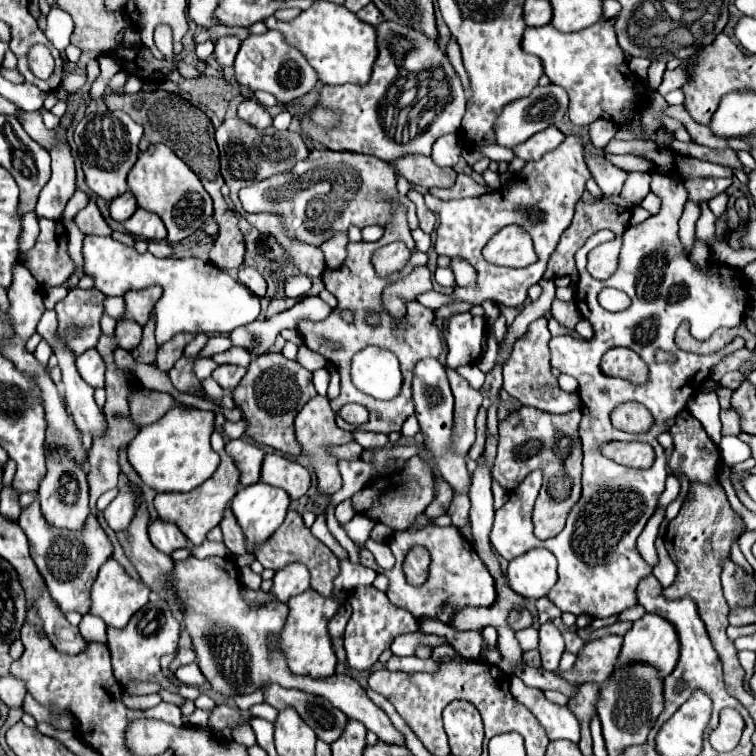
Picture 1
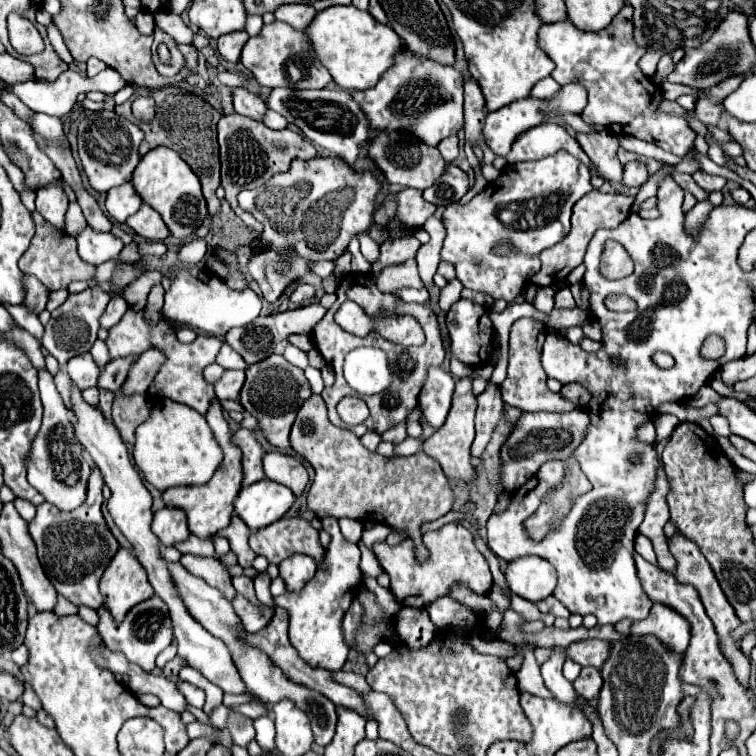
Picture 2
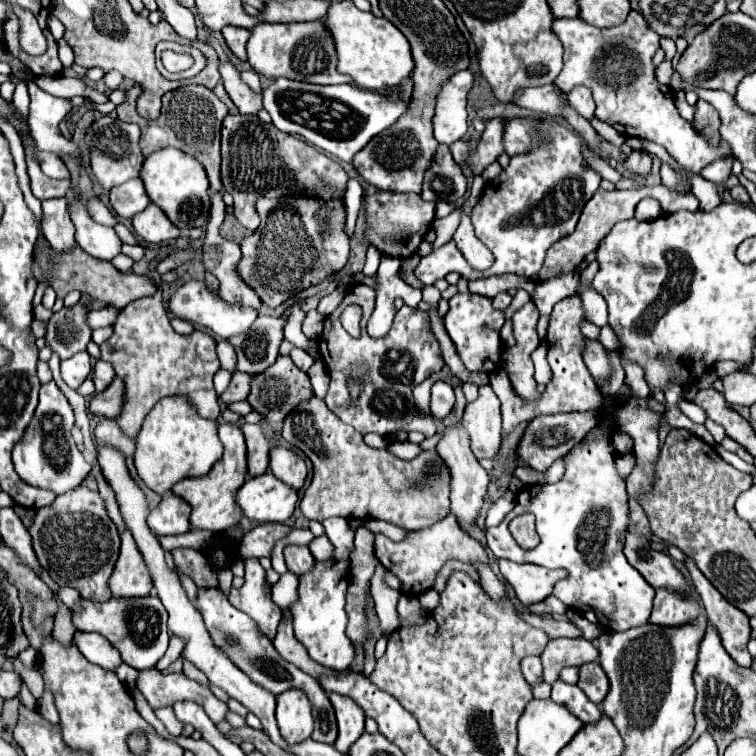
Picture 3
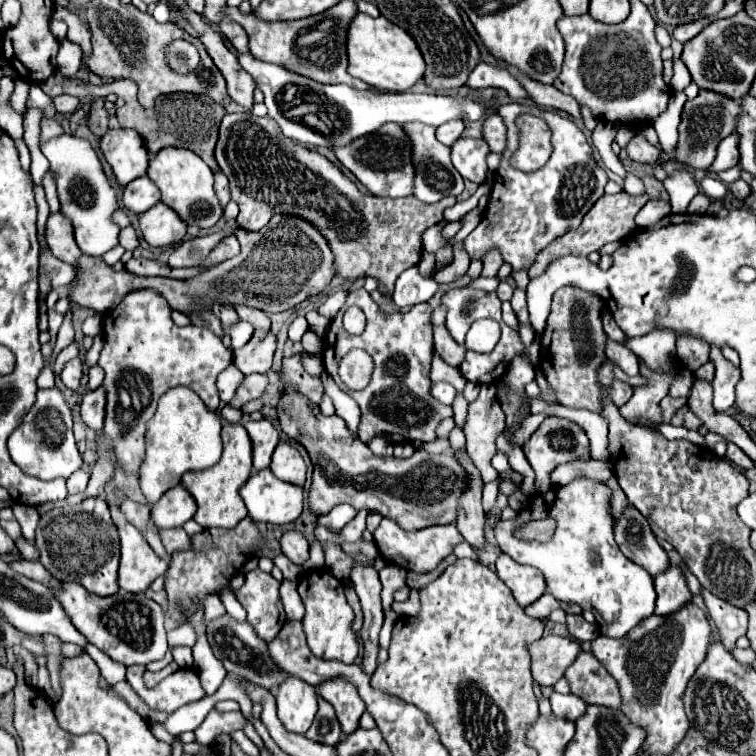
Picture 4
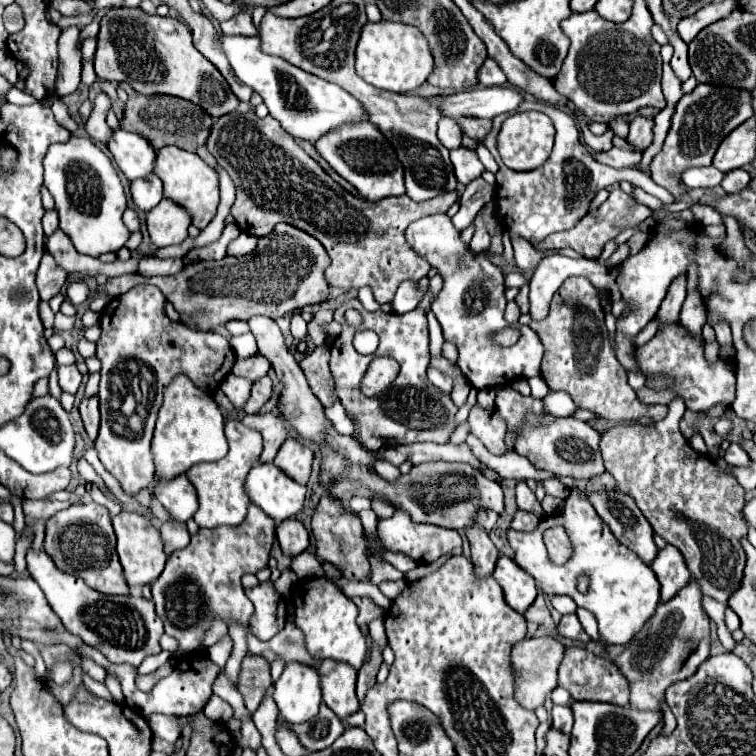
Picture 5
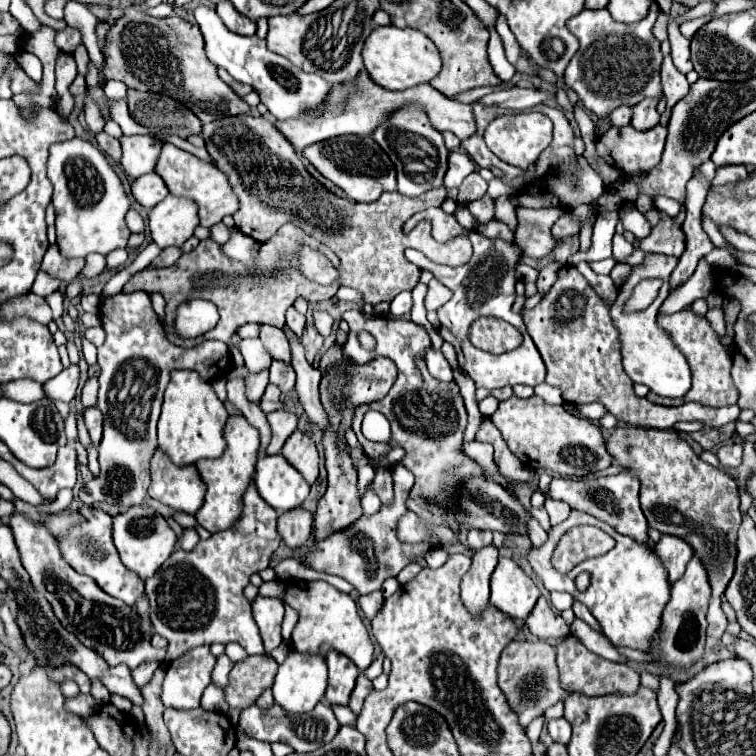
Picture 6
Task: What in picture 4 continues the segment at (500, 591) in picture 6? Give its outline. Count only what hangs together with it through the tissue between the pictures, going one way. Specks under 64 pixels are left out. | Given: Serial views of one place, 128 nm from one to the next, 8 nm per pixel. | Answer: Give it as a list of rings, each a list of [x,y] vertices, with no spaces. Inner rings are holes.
[[[508,554],[498,556],[496,572],[498,572],[498,578],[512,590],[514,600],[522,608],[526,608],[528,604],[536,602],[546,590],[544,578],[536,568],[522,566],[522,564],[514,562]]]

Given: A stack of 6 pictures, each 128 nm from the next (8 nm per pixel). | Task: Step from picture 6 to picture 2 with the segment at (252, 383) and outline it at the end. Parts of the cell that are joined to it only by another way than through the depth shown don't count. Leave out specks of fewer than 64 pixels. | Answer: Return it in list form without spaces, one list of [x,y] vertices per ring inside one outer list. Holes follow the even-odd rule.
[[[310,304],[310,306],[302,306],[290,312],[280,312],[280,314],[270,314],[270,316],[258,316],[256,320],[252,320],[250,324],[242,326],[242,328],[232,328],[226,334],[226,344],[232,346],[248,366],[266,360],[268,356],[274,354],[274,348],[278,342],[282,342],[284,338],[288,338],[290,334],[312,334],[312,328],[322,320],[322,316],[326,314],[326,310],[320,304]]]

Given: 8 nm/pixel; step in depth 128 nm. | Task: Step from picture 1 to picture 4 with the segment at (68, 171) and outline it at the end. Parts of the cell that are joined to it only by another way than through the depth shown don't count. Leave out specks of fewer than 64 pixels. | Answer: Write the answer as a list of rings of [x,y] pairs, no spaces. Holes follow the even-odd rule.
[[[62,212],[50,214],[48,224],[46,224],[46,240],[48,246],[52,250],[52,254],[66,262],[66,264],[78,264],[82,252],[74,240],[74,232],[72,232],[72,224],[62,216]]]

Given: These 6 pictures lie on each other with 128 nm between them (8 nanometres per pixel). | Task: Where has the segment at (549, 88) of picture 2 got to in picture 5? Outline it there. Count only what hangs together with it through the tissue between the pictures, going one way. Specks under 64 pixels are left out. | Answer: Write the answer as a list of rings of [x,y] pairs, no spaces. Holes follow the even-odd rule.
[[[486,58],[486,62],[482,64],[482,68],[478,72],[478,80],[482,86],[502,86],[502,84],[506,84],[506,74],[496,64],[496,60]]]

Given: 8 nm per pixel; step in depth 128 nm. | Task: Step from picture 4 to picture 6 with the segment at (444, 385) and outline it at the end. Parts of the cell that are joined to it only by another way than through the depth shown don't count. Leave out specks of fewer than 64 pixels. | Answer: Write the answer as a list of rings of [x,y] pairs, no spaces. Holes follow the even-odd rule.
[[[430,348],[426,352],[426,364],[428,364],[428,370],[430,370],[430,374],[434,378],[444,380],[444,382],[450,382],[452,380],[452,368],[450,368],[448,360],[444,358],[444,354],[440,350]]]

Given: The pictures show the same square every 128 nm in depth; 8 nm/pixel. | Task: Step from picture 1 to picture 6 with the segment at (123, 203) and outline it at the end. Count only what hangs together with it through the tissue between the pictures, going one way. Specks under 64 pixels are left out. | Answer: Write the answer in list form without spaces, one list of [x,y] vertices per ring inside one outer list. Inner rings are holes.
[[[150,172],[132,182],[132,194],[146,210],[152,210],[160,200],[168,196],[168,188],[156,172]]]

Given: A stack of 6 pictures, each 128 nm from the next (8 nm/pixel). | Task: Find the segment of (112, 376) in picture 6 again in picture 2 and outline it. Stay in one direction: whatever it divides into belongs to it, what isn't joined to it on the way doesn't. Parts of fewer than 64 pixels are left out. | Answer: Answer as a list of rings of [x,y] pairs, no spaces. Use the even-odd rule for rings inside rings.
[[[128,308],[126,316],[110,328],[110,336],[106,338],[106,346],[110,352],[110,358],[126,358],[126,356],[140,356],[142,352],[156,348],[160,350],[166,360],[160,366],[158,374],[154,376],[154,382],[150,384],[150,390],[154,396],[158,398],[170,398],[170,400],[178,400],[186,406],[192,406],[196,412],[206,414],[212,400],[216,398],[214,394],[214,386],[208,384],[204,380],[204,368],[210,366],[216,360],[216,354],[222,346],[220,338],[214,336],[196,336],[196,340],[192,344],[182,344],[176,338],[176,332],[172,330],[172,326],[168,326],[166,320],[160,320],[158,324],[150,324],[142,312],[136,312],[134,308]]]

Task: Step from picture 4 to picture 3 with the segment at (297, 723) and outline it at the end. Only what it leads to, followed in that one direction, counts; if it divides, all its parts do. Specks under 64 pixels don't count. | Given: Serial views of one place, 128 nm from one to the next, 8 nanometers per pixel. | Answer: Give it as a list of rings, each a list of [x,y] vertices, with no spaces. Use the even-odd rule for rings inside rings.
[[[292,688],[276,696],[276,720],[282,738],[288,744],[298,744],[312,734],[312,704],[304,692]]]

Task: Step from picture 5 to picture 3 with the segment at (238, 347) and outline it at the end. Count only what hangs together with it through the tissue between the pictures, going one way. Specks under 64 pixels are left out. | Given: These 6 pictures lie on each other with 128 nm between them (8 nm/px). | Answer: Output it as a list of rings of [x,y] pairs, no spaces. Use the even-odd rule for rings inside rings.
[[[186,282],[182,288],[178,288],[178,292],[172,296],[170,300],[170,312],[178,318],[184,318],[188,322],[196,322],[208,330],[212,330],[216,336],[228,340],[232,336],[238,336],[238,334],[244,334],[248,332],[248,328],[252,326],[252,322],[256,320],[256,312],[252,308],[242,308],[242,306],[230,306],[228,302],[212,296],[208,290],[206,290],[206,284],[204,282]]]

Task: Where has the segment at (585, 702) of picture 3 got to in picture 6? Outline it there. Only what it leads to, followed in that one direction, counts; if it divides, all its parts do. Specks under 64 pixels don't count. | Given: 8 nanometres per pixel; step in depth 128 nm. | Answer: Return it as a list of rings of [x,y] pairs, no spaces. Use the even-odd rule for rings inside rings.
[[[564,718],[548,722],[548,730],[550,730],[550,736],[554,742],[560,742],[560,744],[570,742],[570,724]]]

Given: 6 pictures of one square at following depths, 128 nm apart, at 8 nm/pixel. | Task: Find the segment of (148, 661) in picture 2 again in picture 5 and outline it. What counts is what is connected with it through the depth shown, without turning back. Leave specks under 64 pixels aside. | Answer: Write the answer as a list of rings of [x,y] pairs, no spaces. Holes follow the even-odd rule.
[[[30,548],[26,554],[26,564],[30,576],[42,588],[48,604],[60,618],[62,626],[80,636],[88,646],[100,650],[114,664],[132,664],[138,666],[146,656],[158,654],[162,648],[158,638],[162,636],[162,620],[154,612],[154,602],[134,596],[106,596],[84,584],[84,580],[62,572],[56,568],[52,558],[44,550]]]

